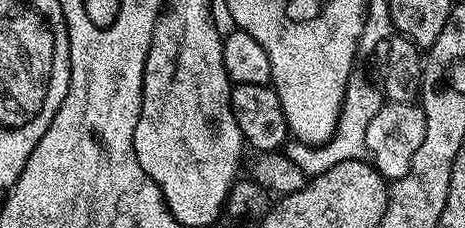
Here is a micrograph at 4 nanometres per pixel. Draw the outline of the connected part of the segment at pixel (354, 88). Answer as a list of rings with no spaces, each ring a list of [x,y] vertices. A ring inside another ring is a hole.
[[[354,74],[348,79],[346,94],[344,95],[344,105],[338,118],[338,126],[334,134],[325,144],[311,145],[292,142],[287,145],[286,155],[290,162],[294,162],[303,170],[305,177],[311,178],[321,176],[326,170],[338,166],[338,162],[347,160],[363,160],[367,157],[366,150],[366,129],[369,128],[370,122],[374,119],[374,114],[386,103],[386,97],[379,87],[367,84],[360,77],[360,74]]]

